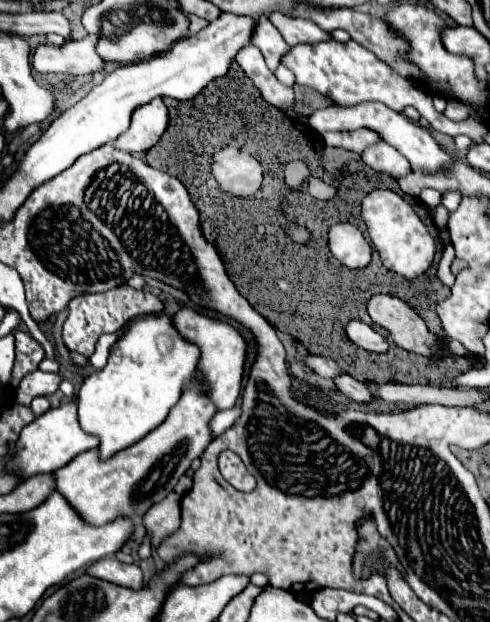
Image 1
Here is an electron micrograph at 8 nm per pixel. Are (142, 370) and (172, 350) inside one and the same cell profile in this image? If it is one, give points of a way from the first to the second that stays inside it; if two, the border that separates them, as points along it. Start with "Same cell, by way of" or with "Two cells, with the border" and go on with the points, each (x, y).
Same cell, by way of (164, 369)

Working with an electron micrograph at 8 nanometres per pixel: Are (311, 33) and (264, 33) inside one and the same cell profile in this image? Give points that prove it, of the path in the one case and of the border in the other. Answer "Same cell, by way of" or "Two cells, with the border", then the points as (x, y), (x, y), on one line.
Two cells, with the border (267, 16), (282, 34), (285, 42), (291, 47)

